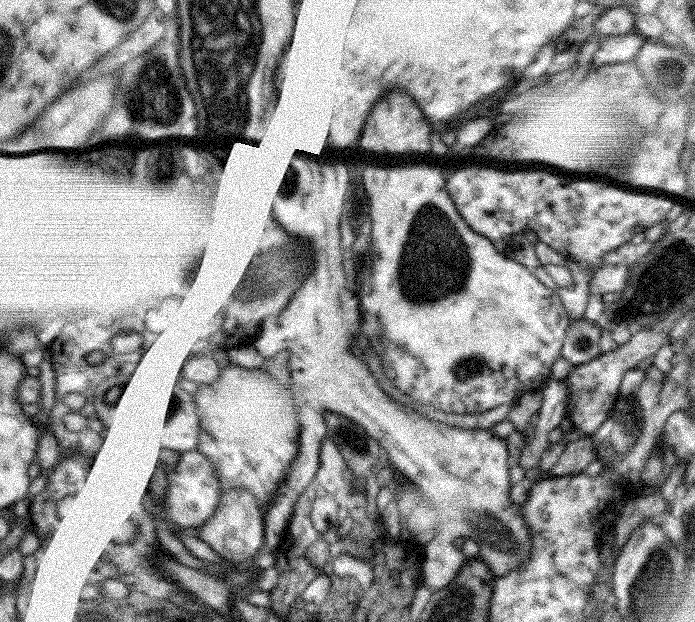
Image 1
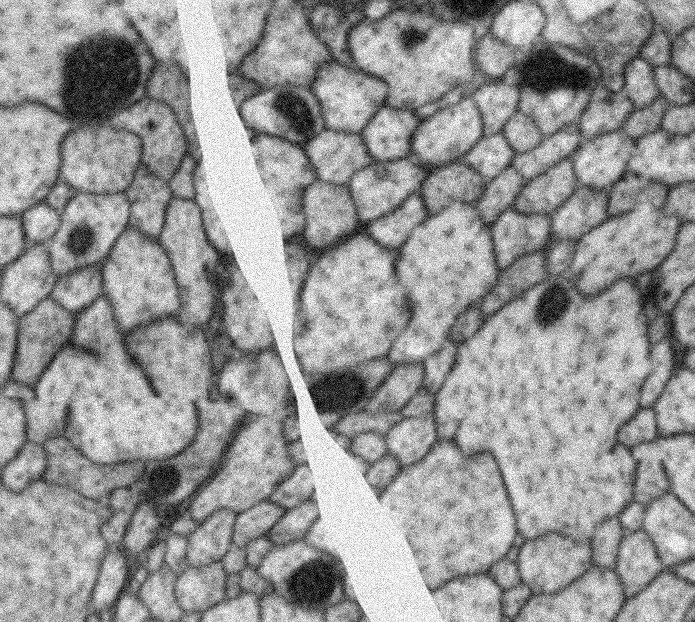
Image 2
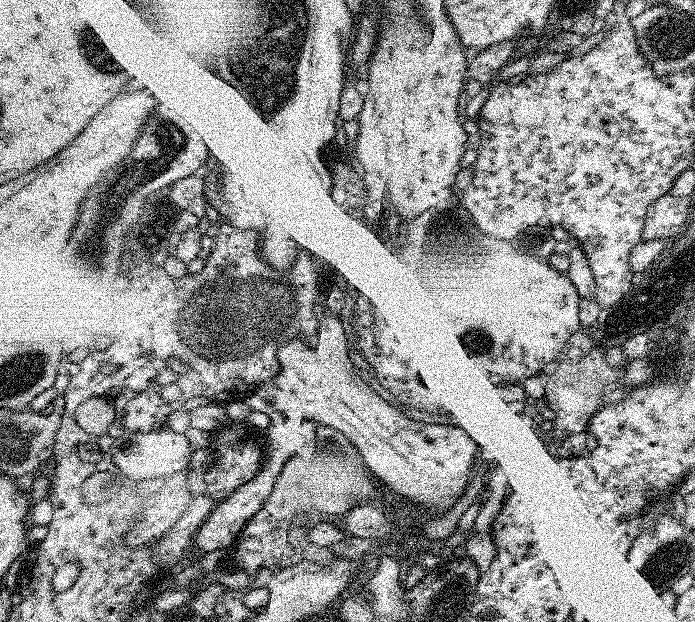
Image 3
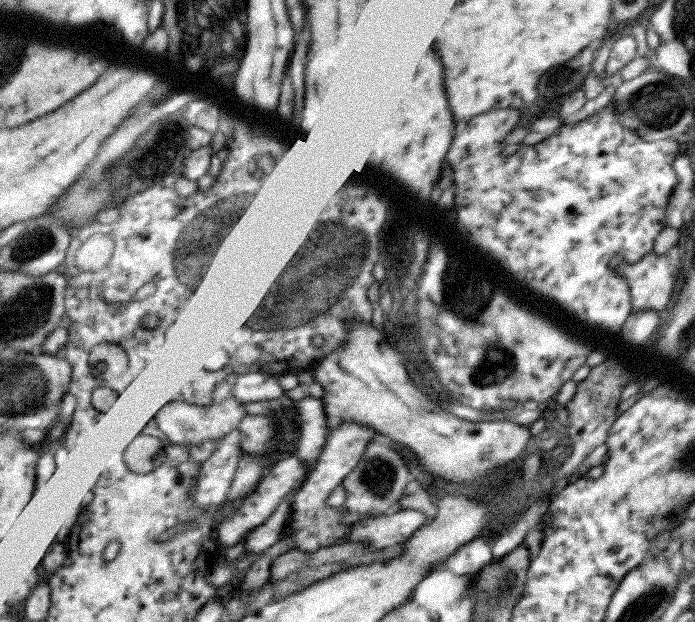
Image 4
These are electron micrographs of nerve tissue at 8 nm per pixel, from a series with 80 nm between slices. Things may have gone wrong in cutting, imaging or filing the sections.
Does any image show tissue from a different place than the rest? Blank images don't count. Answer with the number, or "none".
2

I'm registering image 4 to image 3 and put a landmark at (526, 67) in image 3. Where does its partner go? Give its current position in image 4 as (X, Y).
(512, 140)

